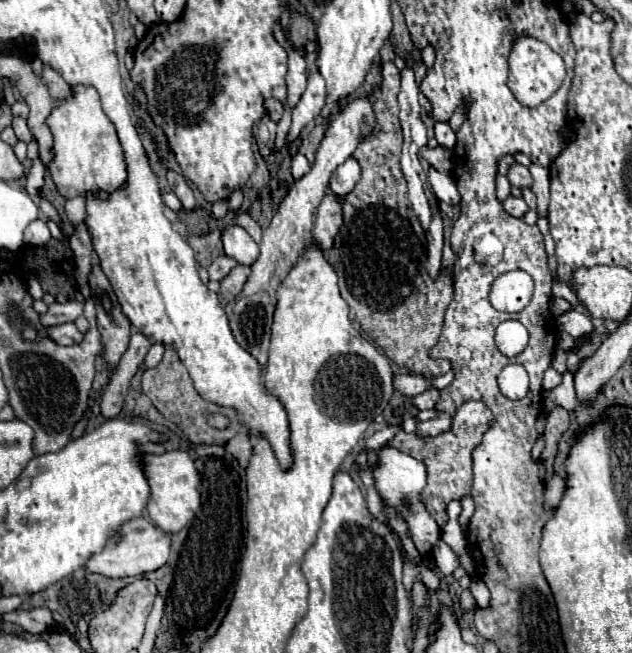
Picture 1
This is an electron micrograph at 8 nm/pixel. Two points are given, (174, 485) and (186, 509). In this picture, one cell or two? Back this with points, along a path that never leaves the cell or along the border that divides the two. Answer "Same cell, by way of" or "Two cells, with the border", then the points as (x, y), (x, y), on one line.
Same cell, by way of (171, 504)

